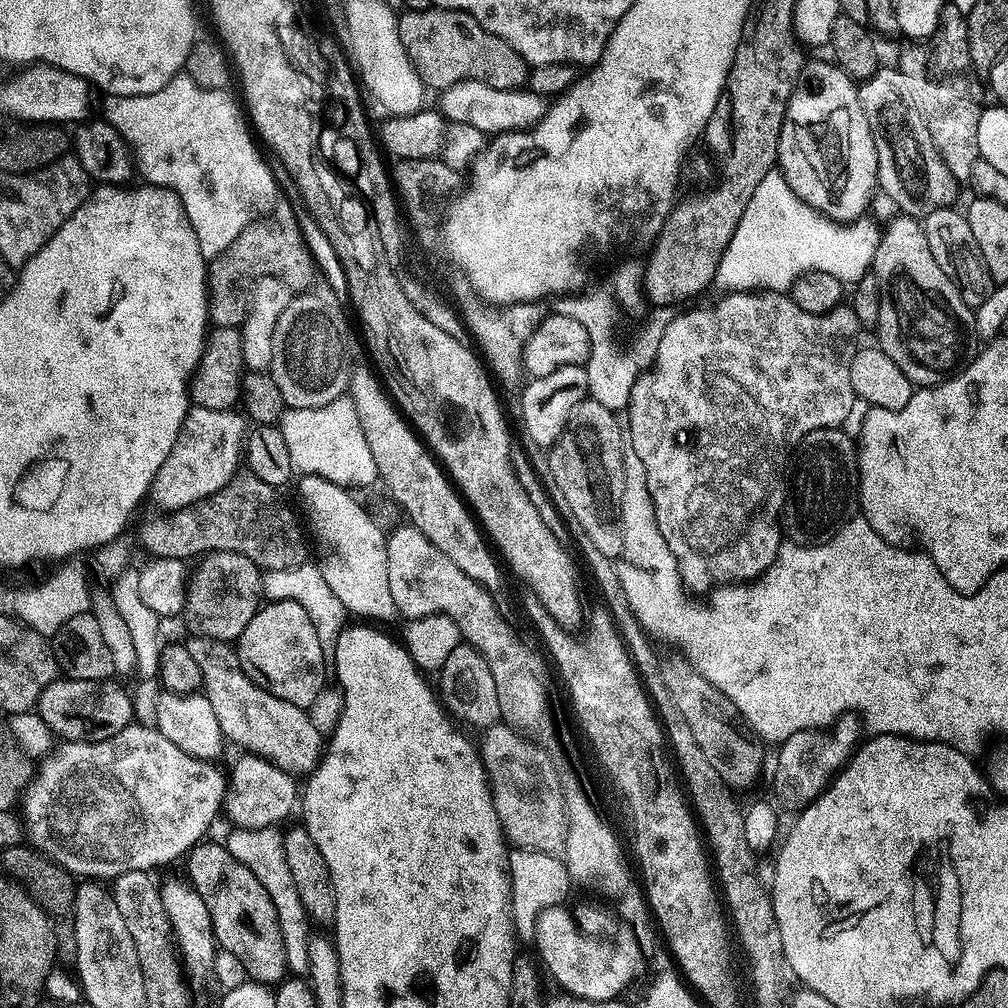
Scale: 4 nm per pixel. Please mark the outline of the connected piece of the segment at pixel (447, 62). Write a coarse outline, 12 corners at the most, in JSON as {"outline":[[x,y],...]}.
{"outline":[[435,6],[397,28],[425,89],[514,92],[530,66],[470,14]]}

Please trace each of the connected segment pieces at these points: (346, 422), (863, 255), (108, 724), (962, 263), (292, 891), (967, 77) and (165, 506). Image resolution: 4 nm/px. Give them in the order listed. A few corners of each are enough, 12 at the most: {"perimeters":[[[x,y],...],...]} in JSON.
{"perimeters":[[[349,395],[287,407],[291,466],[345,488],[377,481]],[[758,182],[721,261],[720,290],[787,293],[820,266],[869,275],[881,229]],[[57,678],[35,711],[64,742],[105,740],[133,723],[115,679]],[[955,207],[922,223],[930,254],[976,309],[994,287],[990,270]],[[233,827],[226,846],[266,886],[296,978],[310,921],[279,827]],[[952,2],[936,33],[909,43],[922,124],[960,182],[981,163],[985,109],[968,18]],[[189,407],[150,500],[189,508],[236,475],[239,411]]]}

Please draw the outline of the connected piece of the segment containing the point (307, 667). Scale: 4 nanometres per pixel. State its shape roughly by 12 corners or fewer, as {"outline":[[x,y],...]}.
{"outline":[[273,600],[234,644],[262,690],[305,710],[326,657],[298,602]]}

